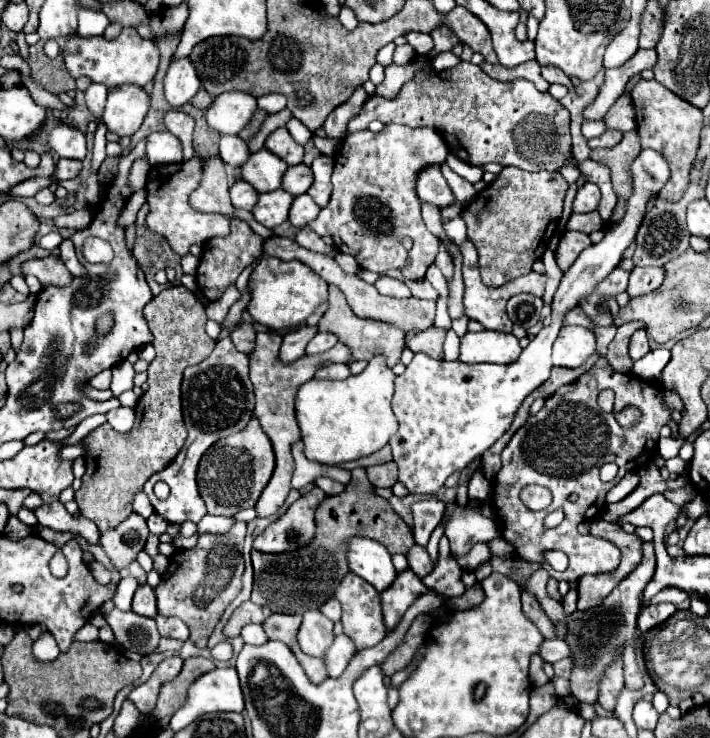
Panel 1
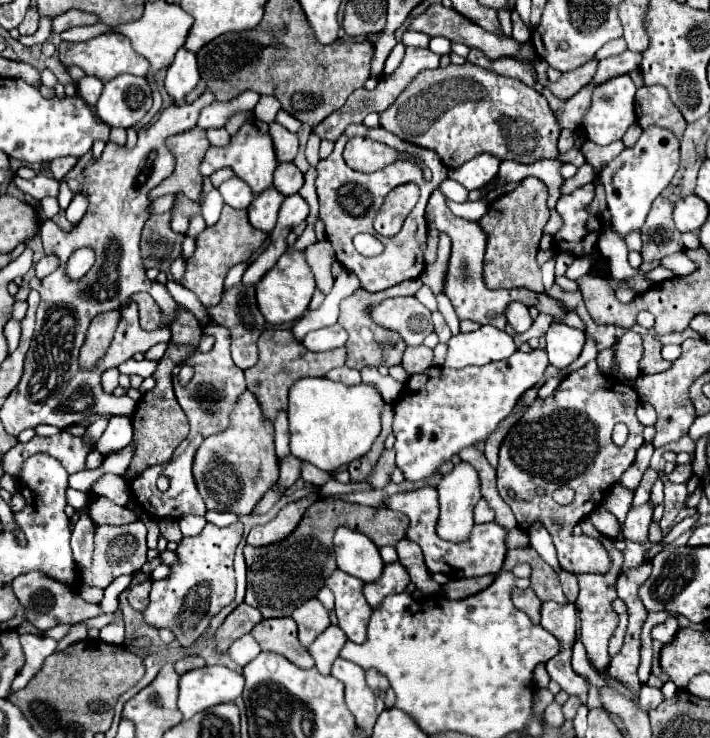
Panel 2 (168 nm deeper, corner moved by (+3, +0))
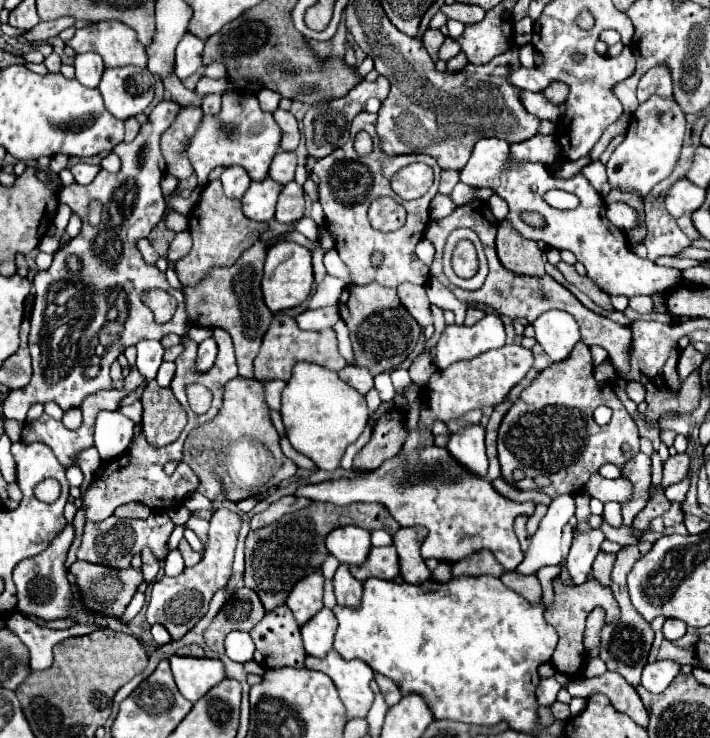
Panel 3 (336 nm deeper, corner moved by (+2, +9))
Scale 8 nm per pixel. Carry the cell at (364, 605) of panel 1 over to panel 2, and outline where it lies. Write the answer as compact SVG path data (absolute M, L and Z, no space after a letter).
M334 570L326 580L326 586L334 592L338 626L344 630L348 640L362 644L362 640L366 640L366 624L372 612L372 608L366 604L366 598L362 598L364 582L342 570Z

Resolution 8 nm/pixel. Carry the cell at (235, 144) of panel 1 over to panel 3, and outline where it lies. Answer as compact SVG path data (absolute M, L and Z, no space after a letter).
M205 95L203 97L203 113L205 115L219 115L219 107L221 107L221 95Z

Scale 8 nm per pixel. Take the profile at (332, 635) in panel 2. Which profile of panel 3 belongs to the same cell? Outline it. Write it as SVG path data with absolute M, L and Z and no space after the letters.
M321 609L319 615L315 615L307 627L301 629L303 643L307 655L323 659L327 651L333 649L333 635L337 631L337 619L331 609Z

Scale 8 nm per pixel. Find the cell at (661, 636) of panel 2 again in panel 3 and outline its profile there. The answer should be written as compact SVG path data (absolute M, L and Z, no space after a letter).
M667 619L665 621L665 625L663 625L663 635L665 635L665 639L679 639L679 637L683 637L685 635L685 623L683 621L677 621L677 619Z

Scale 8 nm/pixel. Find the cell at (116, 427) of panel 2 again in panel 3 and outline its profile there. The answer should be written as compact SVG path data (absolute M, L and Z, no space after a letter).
M101 411L95 425L95 445L103 461L123 455L133 437L133 421L117 411Z

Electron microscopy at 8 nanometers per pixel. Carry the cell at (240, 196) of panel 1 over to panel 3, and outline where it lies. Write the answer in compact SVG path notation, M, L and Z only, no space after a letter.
M227 167L221 175L221 183L223 183L223 191L227 197L231 199L241 199L251 183L247 171L243 171L243 167Z

